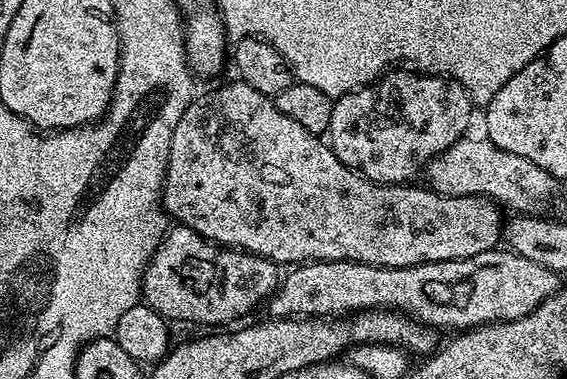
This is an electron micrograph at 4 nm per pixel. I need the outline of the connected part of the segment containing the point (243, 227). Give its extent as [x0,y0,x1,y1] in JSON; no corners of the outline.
[162,82,503,268]

